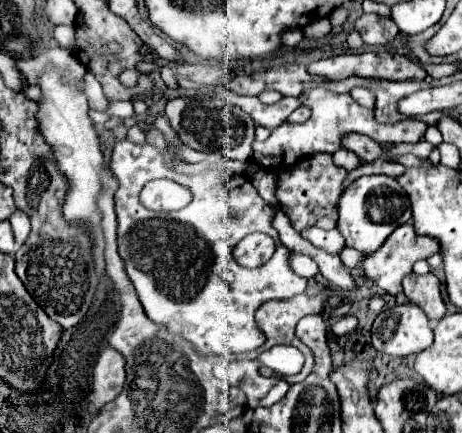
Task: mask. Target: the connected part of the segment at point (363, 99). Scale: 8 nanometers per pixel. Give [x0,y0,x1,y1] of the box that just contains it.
[350,87,375,109]

